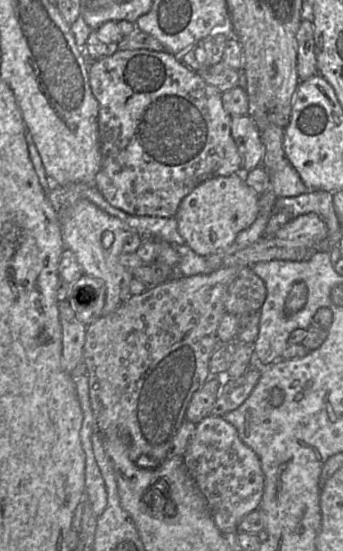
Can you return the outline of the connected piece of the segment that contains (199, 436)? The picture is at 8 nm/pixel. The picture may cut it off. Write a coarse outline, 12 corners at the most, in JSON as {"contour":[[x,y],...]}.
{"contour":[[221,416],[196,424],[183,455],[217,528],[259,508],[256,453]]}

